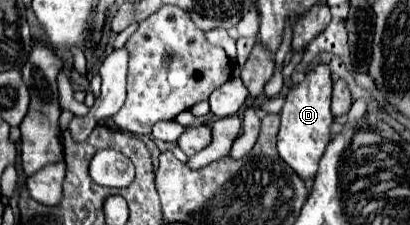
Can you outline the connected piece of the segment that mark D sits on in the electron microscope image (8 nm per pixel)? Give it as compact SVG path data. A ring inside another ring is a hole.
M320 64L316 70L306 74L306 80L302 84L290 90L280 112L282 124L278 132L278 154L302 180L310 180L316 176L318 162L328 142L332 140L330 126L334 122L334 116L330 114L330 94L332 94L330 70L328 66Z

